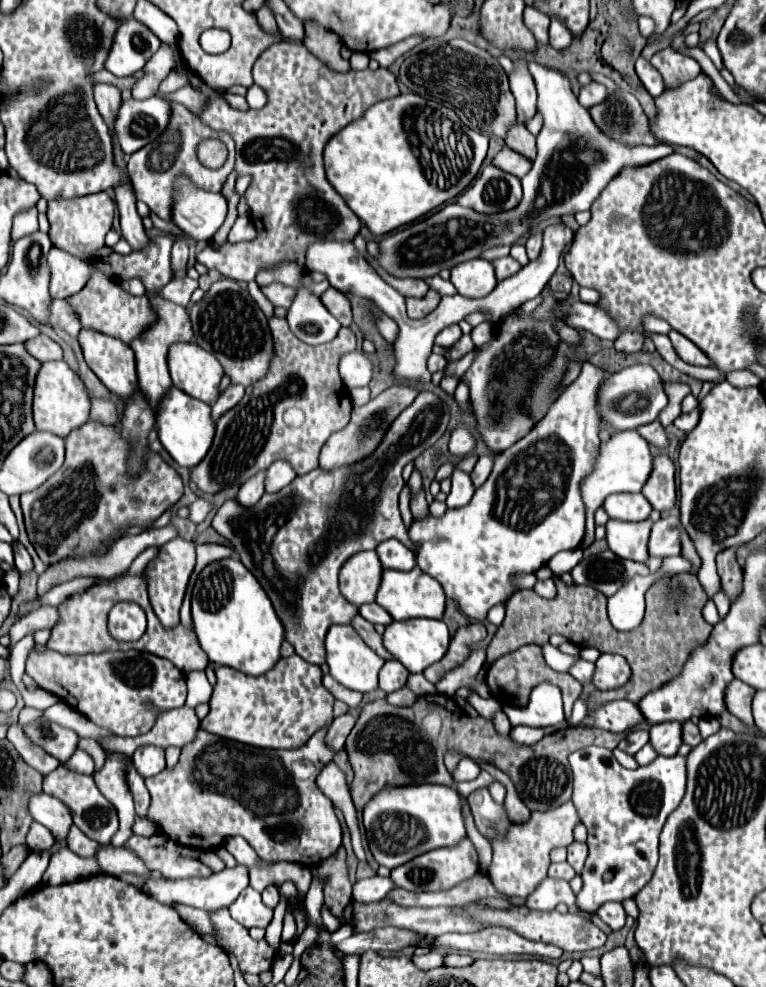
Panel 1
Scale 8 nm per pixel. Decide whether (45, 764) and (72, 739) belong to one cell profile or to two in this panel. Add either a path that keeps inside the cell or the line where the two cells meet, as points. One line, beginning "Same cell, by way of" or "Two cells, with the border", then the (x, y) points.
Two cells, with the border (22, 727), (24, 734), (34, 744), (40, 745), (40, 748), (45, 750), (50, 756), (54, 756), (54, 758), (62, 761)

